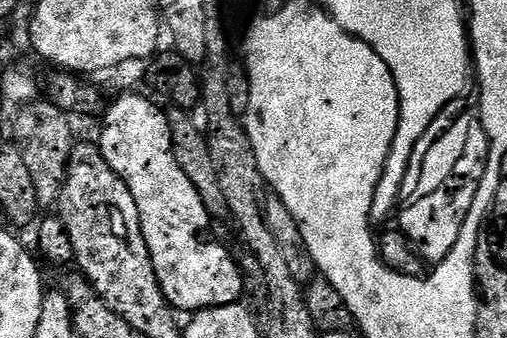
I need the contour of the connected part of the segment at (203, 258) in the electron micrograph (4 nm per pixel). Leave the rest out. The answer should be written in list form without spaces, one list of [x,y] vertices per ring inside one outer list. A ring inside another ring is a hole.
[[[127,93],[105,113],[106,109],[102,114],[103,134],[97,138],[99,150],[137,203],[151,262],[172,310],[198,311],[236,304],[243,297],[243,274],[226,247],[203,233],[213,225],[213,218],[197,195],[197,187],[189,183],[185,171],[173,159],[166,112],[139,93]]]

